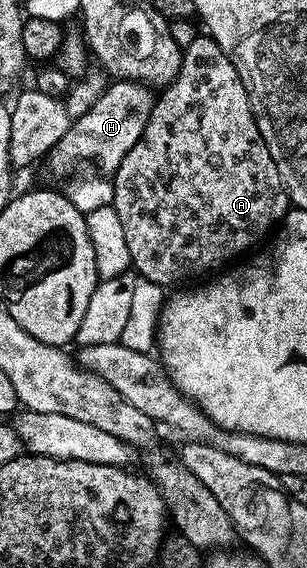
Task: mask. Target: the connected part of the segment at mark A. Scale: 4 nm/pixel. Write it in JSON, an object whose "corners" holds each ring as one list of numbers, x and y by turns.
{"corners":[[199,36,184,46,175,80,160,91,143,136,123,156,123,164,119,164,111,181,111,205,119,212,123,233,127,235,132,269,163,288,232,263,236,254,255,245,265,233,268,235,291,209,279,168,275,168,275,160,271,160,271,152,257,127,247,88,223,48,208,36]]}

